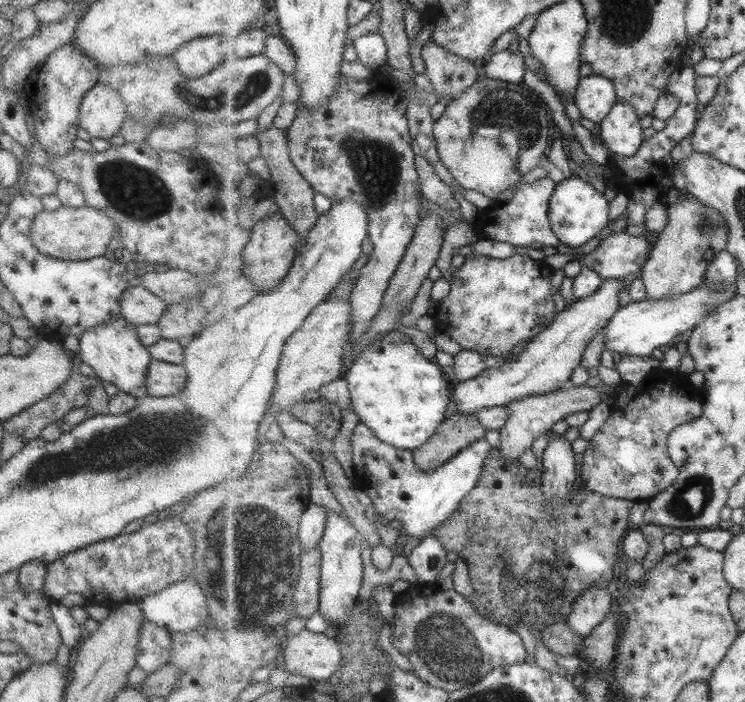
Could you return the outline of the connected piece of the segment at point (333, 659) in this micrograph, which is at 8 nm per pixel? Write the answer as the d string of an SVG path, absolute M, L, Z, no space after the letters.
M302 629L287 639L284 666L289 673L316 681L327 681L341 666L343 654L338 640L330 633Z

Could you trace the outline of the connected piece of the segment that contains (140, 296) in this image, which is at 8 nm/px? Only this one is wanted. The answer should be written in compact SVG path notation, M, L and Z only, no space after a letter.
M131 284L119 298L120 317L133 325L153 324L162 316L166 303L141 284Z

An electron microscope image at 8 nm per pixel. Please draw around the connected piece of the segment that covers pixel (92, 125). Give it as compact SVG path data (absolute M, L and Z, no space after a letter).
M95 84L81 97L79 128L90 137L111 138L118 134L121 123L127 119L124 107L121 96L113 88Z

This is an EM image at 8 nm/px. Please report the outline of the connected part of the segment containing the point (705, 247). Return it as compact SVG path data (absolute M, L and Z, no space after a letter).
M682 198L681 203L669 206L669 225L653 241L649 260L640 276L646 284L648 298L669 299L703 285L709 264L727 248L728 238L729 225L717 208L694 198Z

